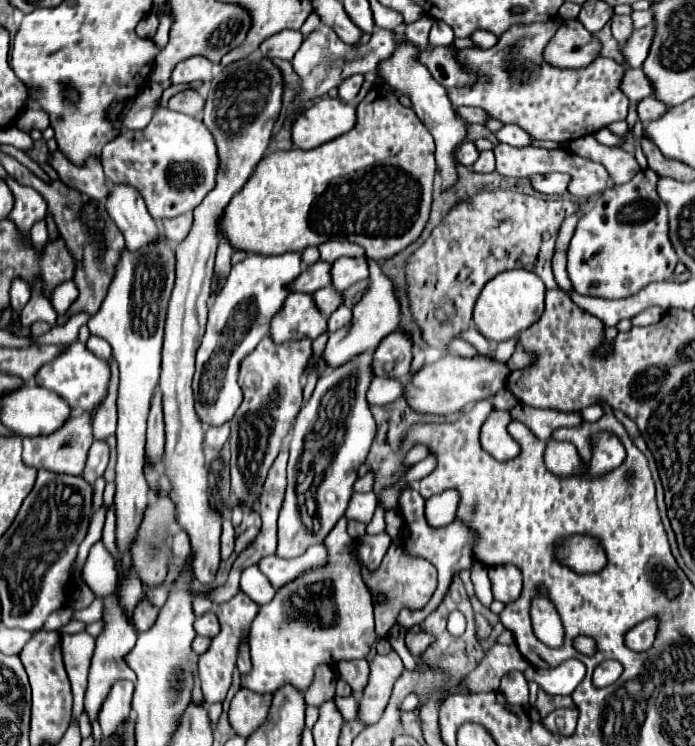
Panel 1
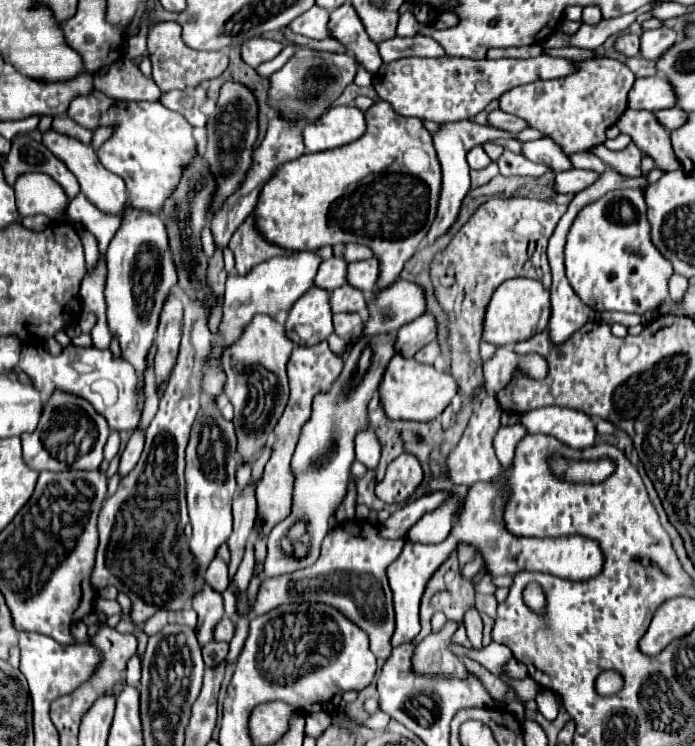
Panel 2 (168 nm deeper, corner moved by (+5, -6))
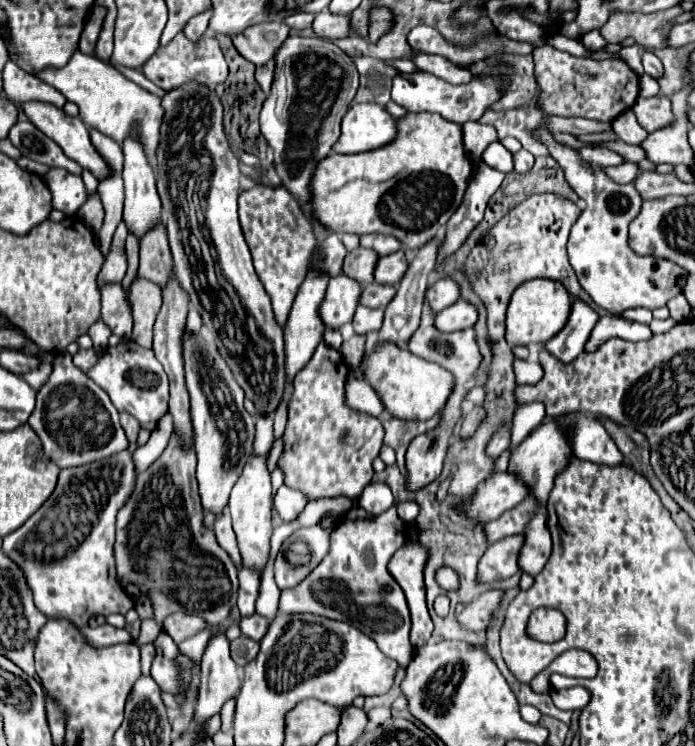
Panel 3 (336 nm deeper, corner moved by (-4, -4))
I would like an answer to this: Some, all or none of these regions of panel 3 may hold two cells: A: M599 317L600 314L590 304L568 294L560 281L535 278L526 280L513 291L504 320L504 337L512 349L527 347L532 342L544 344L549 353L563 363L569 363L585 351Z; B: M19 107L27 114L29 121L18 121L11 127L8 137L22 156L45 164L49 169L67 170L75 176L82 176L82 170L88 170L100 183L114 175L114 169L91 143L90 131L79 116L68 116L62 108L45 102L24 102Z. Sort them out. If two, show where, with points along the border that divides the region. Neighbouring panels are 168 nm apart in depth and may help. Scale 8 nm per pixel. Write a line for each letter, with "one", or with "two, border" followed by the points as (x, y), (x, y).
A: two, border (572, 296), (570, 310), (564, 326), (545, 344)
B: two, border (29, 121), (71, 159), (76, 161), (82, 169)

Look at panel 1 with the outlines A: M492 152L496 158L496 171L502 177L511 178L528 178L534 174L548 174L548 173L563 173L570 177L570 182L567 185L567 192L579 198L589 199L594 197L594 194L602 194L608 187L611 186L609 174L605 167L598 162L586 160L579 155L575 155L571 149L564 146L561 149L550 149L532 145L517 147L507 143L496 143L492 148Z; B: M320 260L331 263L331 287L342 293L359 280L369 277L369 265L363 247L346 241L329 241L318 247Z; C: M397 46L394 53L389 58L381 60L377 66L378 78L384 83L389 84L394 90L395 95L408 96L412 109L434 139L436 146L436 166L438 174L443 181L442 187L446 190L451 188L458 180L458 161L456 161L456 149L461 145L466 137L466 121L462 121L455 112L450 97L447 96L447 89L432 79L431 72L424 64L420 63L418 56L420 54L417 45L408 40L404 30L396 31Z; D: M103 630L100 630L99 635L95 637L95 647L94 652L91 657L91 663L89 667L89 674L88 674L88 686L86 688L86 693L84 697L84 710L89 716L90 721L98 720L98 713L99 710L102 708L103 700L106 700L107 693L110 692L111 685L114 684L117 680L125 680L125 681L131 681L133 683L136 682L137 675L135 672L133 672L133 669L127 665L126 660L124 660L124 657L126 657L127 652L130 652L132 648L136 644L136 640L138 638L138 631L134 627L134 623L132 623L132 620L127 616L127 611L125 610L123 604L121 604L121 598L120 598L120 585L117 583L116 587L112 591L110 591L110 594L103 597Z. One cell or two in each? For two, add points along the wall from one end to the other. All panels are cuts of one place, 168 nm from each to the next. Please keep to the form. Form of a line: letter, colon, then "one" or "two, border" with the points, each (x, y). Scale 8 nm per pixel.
A: one
B: two, border (364, 256), (342, 256), (331, 263)
C: one
D: one

